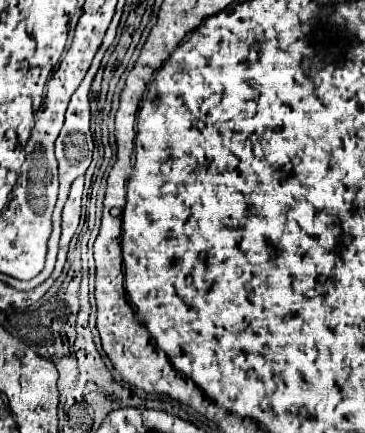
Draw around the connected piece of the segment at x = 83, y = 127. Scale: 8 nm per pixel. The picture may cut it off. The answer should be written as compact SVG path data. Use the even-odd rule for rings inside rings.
M87 77L81 87L75 91L75 95L71 97L71 103L69 103L69 109L65 113L65 125L57 137L57 143L55 143L55 155L57 155L57 161L59 161L59 179L61 179L61 187L59 187L59 199L57 199L57 205L55 205L55 213L53 213L53 237L51 237L51 243L49 243L49 253L46 255L45 265L43 271L33 278L35 285L40 285L46 279L48 279L55 267L55 257L57 257L57 243L59 243L59 235L61 235L61 209L67 201L67 193L69 193L69 187L71 183L75 181L75 177L83 175L93 159L93 133L91 133L91 125L89 125L89 91L91 91L91 81L93 77Z

